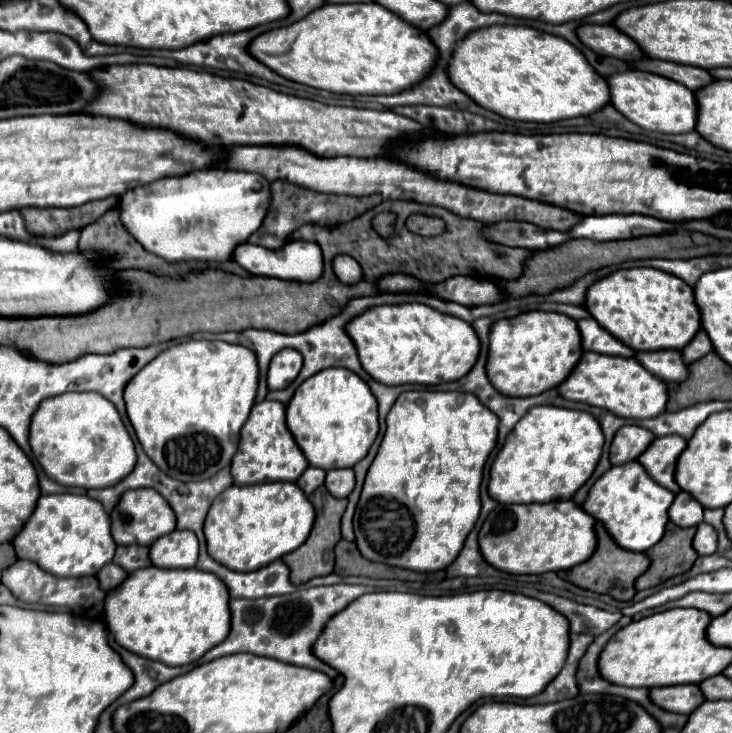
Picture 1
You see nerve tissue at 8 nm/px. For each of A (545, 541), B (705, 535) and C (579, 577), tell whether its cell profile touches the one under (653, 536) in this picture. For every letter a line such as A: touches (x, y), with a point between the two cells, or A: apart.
A: touches (589, 513)
B: apart
C: touches (614, 539)

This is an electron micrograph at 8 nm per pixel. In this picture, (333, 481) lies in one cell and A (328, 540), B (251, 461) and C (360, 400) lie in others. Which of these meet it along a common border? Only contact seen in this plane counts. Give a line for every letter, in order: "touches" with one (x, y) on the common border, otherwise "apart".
A: touches (333, 495)
B: apart
C: touches (340, 468)

